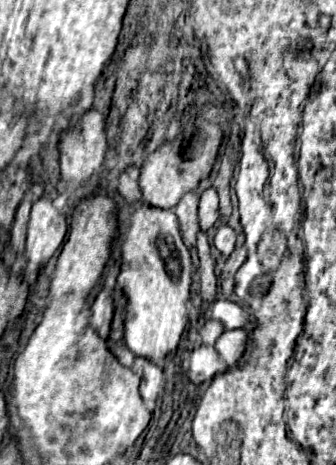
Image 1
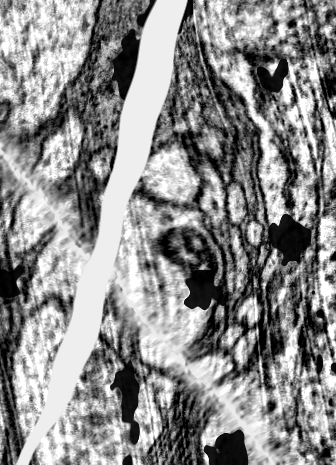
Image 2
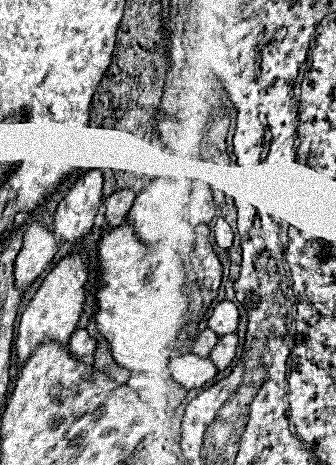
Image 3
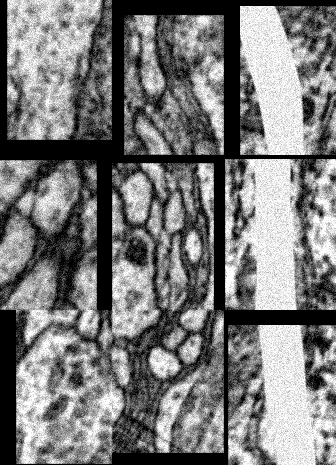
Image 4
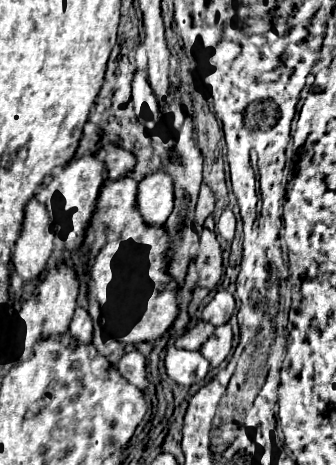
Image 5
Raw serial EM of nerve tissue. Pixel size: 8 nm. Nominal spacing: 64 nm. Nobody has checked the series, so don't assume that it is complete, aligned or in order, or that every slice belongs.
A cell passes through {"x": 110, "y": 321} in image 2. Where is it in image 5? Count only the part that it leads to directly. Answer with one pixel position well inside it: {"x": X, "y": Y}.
{"x": 82, "y": 328}

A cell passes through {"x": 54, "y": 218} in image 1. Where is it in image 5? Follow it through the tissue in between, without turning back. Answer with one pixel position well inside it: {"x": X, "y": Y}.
{"x": 31, "y": 252}

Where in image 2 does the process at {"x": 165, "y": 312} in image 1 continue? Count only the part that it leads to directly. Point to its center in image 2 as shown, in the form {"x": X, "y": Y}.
{"x": 167, "y": 274}

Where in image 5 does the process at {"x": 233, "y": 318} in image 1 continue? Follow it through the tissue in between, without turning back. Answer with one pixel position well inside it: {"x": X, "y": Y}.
{"x": 219, "y": 311}

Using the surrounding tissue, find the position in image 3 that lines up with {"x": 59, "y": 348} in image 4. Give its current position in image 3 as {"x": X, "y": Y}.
{"x": 52, "y": 379}

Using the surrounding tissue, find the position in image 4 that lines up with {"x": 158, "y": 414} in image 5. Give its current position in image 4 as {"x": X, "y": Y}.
{"x": 133, "y": 411}

